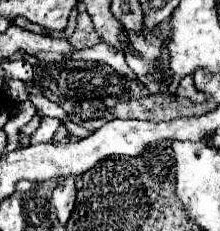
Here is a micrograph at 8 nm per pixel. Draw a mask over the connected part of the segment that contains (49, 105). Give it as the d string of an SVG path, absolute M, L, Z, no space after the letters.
M30 94L29 100L37 108L37 110L42 112L44 115L47 114L49 116L56 117L63 123L68 122L67 113L61 107L54 105L54 103L45 97Z

